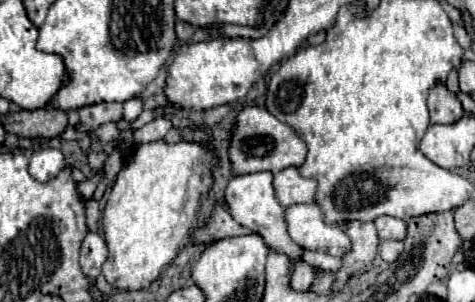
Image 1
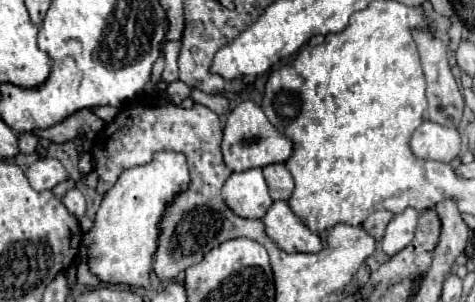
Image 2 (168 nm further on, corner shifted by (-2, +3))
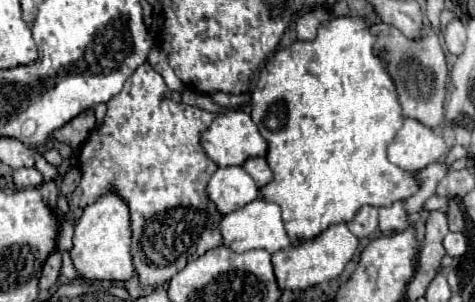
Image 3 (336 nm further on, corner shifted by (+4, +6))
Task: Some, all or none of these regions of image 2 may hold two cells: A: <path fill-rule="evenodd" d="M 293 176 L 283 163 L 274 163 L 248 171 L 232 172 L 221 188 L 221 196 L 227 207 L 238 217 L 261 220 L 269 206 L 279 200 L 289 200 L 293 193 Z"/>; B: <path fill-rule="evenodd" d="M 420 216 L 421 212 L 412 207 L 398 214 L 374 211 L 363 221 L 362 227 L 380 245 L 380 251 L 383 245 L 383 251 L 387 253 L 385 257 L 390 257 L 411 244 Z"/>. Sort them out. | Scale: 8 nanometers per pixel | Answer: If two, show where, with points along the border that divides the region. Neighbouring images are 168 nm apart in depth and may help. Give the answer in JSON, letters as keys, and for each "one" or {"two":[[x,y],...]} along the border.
{"A":{"two":[[262,168],[262,175],[268,188],[269,196],[273,201]]},"B":{"two":[[393,213],[386,224],[379,243]]}}

